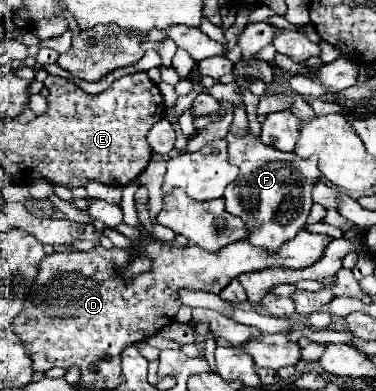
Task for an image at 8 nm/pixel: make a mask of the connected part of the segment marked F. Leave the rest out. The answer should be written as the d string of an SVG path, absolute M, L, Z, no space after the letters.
M228 129L226 141L230 163L240 167L238 179L234 179L224 191L226 211L246 223L250 231L248 239L256 247L276 251L286 239L292 239L304 227L312 207L312 185L322 181L322 175L314 159L300 159L296 153L282 153L274 147L266 147L250 133L250 129L244 135Z

